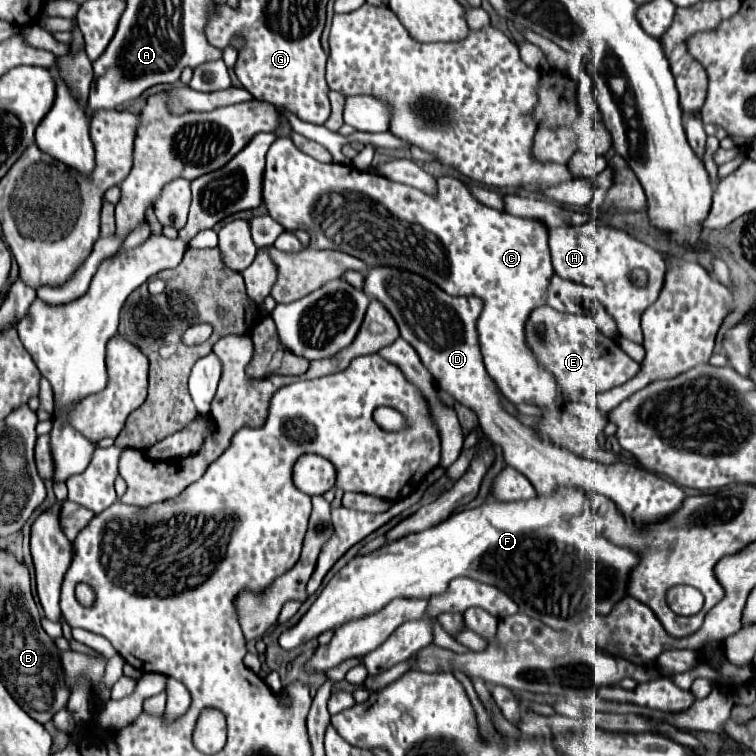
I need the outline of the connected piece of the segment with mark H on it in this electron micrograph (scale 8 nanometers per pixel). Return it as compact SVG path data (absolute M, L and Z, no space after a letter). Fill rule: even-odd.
M588 221L578 227L566 225L550 231L550 253L552 267L558 277L594 287L600 303L616 319L620 335L634 343L642 343L640 317L658 299L664 283L666 265L658 251L620 229L600 227L594 221ZM634 269L644 269L648 273L648 283L644 287L632 283L630 275Z

